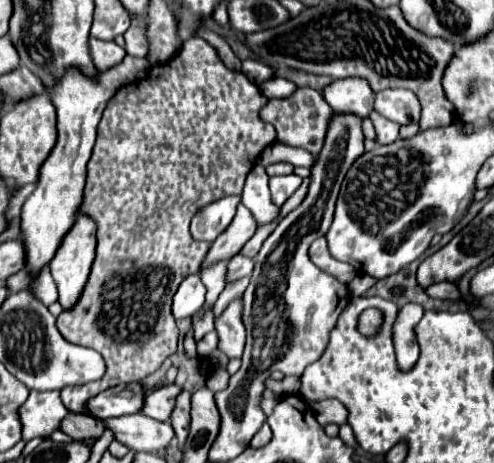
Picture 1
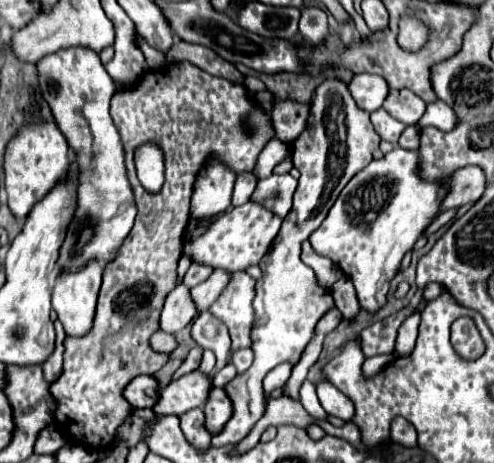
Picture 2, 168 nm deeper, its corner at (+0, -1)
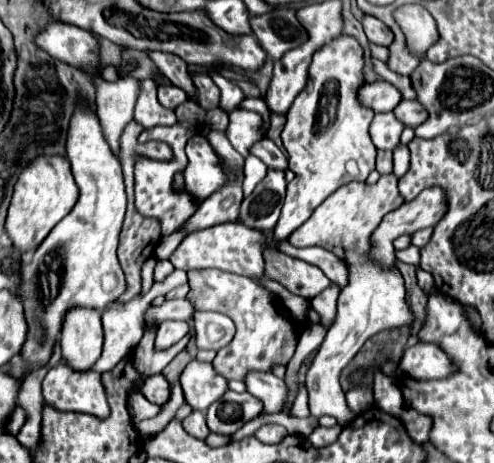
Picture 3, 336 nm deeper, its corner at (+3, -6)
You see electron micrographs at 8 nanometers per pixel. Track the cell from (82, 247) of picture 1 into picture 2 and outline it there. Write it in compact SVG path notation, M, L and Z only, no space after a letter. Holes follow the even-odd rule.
M88 260L78 272L60 272L56 276L56 282L52 286L52 308L56 310L58 320L62 322L66 334L80 336L90 330L100 282L102 282L102 266L98 260L92 260L92 262Z

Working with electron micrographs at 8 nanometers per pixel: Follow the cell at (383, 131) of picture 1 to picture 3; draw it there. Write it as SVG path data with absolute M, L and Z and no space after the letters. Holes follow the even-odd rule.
M375 113L369 133L377 149L393 151L399 145L399 135L403 129L405 125L393 113Z

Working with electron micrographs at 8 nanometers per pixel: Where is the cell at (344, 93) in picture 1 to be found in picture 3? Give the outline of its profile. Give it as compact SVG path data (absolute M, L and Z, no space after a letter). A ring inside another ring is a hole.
M375 81L375 83L365 83L359 89L359 99L375 113L381 113L381 111L393 111L403 97L395 85L387 81Z

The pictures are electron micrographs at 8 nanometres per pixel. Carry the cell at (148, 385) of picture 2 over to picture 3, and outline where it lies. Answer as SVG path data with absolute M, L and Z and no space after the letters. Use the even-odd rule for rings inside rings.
M153 375L143 383L143 395L147 395L147 399L151 399L153 403L167 403L171 397L171 385L167 381L165 375Z

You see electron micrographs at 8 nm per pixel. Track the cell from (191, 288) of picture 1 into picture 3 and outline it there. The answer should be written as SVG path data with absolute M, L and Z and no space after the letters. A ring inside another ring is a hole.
M183 321L161 323L161 327L157 331L157 337L155 337L155 349L159 349L159 351L169 349L179 339L183 339L187 333L189 333L189 329L187 329L187 323L183 323Z

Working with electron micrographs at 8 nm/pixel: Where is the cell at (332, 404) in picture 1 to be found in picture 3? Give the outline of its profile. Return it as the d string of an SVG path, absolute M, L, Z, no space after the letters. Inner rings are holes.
M383 175L375 185L365 183L347 183L331 193L307 219L299 229L289 235L289 243L295 247L323 247L337 257L341 257L349 265L349 283L341 289L337 299L337 315L327 331L327 337L313 359L307 371L307 393L309 393L309 411L315 417L321 415L333 416L341 427L351 423L355 414L345 401L345 393L339 385L339 373L349 365L349 361L357 355L363 343L385 329L409 327L415 321L413 311L409 309L405 297L403 277L397 267L383 269L371 263L369 257L369 235L377 227L379 219L403 205L403 199L397 191L397 177Z

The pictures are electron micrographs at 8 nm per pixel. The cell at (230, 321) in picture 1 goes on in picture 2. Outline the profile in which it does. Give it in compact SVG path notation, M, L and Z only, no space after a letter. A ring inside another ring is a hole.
M242 348L242 350L236 350L232 354L232 364L236 366L238 372L244 372L246 368L250 368L250 362L254 358L254 352L250 348Z

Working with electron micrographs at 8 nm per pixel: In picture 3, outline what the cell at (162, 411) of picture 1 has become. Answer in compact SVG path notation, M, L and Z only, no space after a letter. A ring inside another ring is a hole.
M193 359L181 375L181 387L185 401L193 409L207 411L207 407L227 391L227 379L219 375L211 363Z

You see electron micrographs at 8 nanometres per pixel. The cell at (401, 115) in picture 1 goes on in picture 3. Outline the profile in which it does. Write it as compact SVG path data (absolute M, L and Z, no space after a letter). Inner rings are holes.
M403 99L395 107L393 113L397 115L397 119L401 123L405 123L405 127L417 127L417 125L421 125L427 119L425 107L421 103L417 103L417 101L407 101L407 99Z

